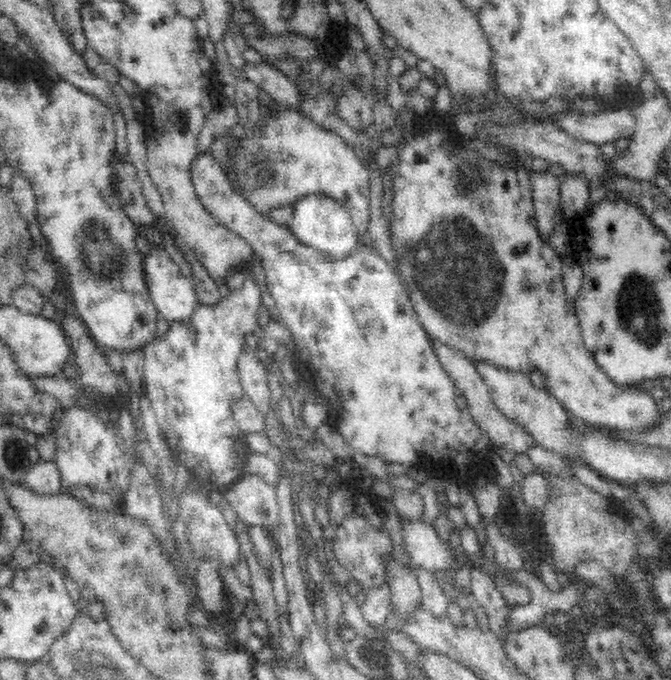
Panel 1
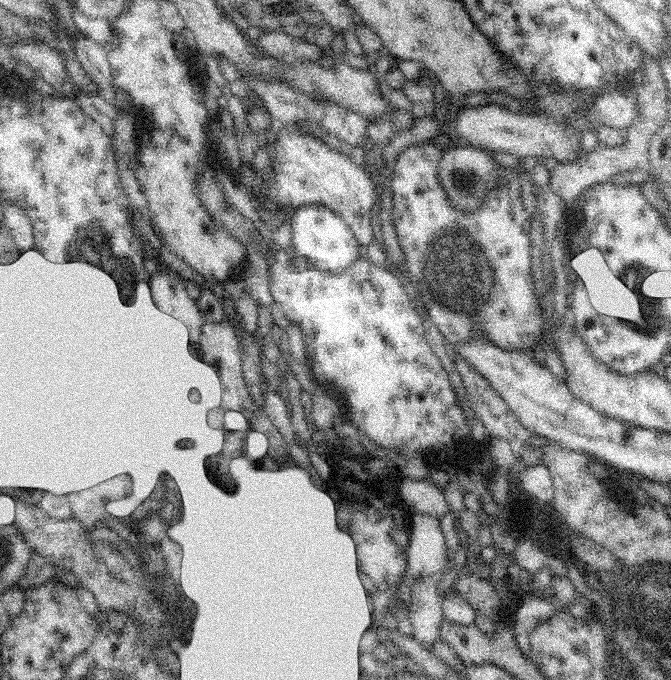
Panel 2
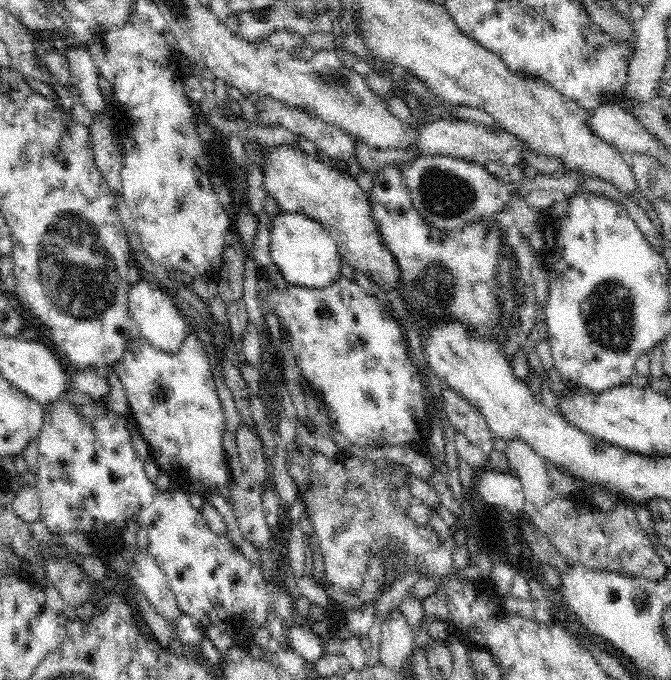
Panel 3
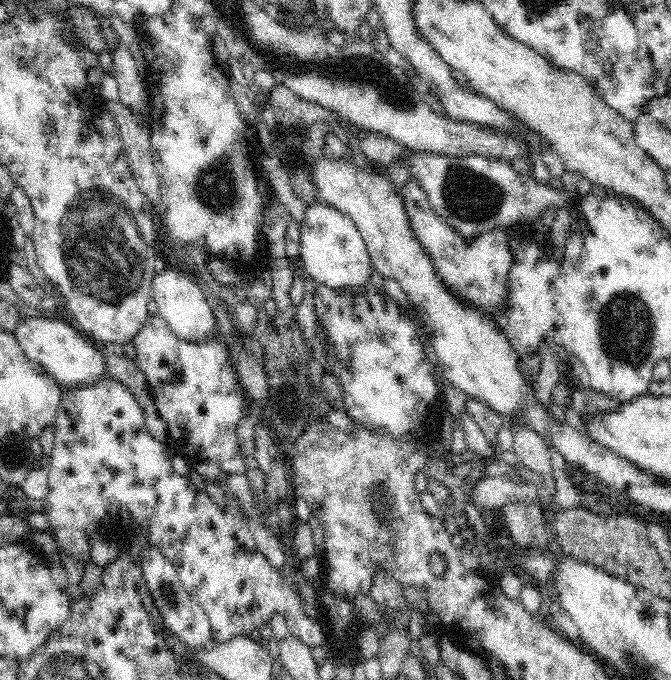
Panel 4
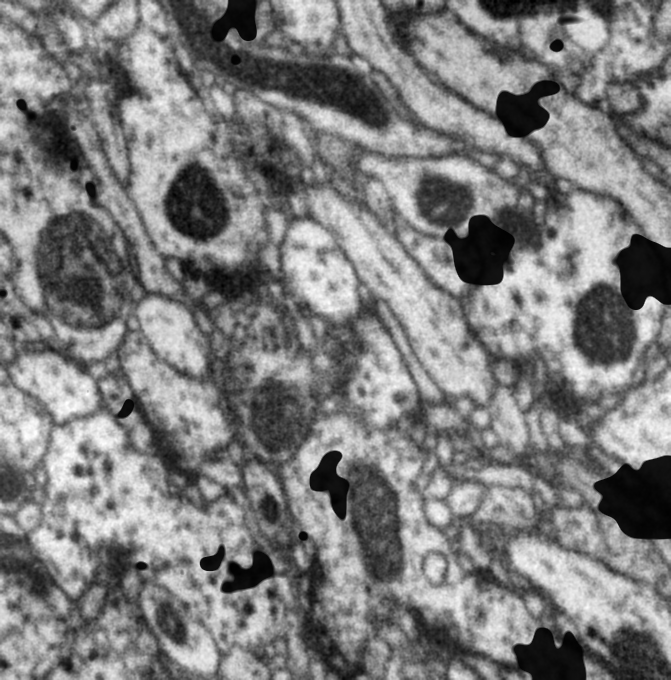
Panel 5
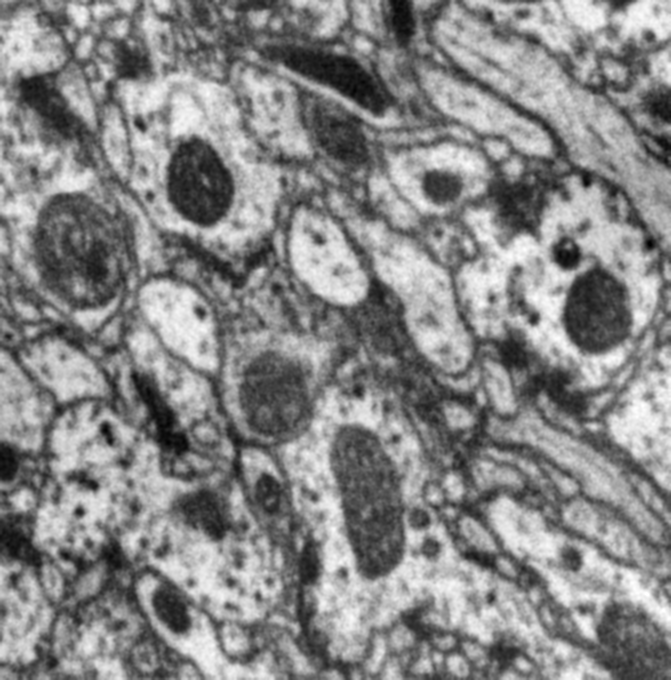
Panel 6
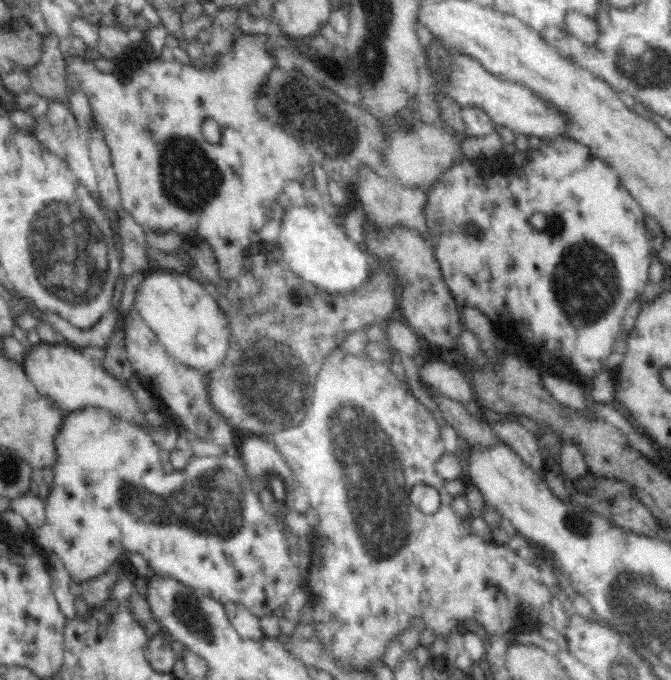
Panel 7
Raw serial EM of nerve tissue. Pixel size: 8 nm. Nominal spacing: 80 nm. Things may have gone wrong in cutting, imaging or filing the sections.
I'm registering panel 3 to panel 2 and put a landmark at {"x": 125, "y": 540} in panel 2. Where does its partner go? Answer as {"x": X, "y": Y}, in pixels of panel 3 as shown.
{"x": 94, "y": 539}

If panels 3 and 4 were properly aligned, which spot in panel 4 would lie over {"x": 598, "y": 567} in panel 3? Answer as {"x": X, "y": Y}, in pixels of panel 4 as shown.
{"x": 602, "y": 574}

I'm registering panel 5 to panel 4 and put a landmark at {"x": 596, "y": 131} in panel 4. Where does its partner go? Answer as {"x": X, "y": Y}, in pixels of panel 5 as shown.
{"x": 565, "y": 125}

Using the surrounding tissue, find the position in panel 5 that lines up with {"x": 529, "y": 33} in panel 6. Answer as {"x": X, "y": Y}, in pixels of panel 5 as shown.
{"x": 530, "y": 52}

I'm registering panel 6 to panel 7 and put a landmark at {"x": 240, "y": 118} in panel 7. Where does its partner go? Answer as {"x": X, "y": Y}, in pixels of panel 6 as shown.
{"x": 260, "y": 130}

